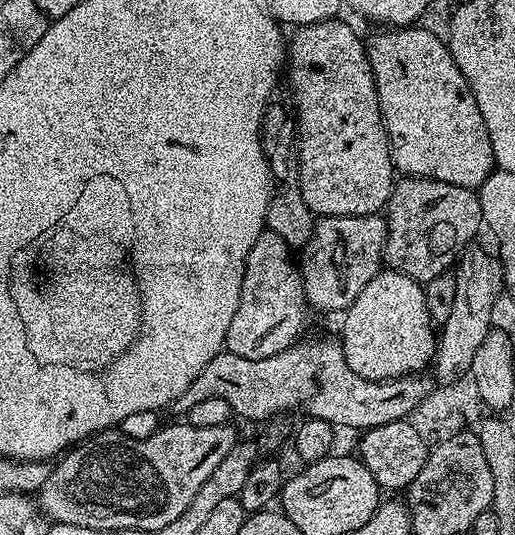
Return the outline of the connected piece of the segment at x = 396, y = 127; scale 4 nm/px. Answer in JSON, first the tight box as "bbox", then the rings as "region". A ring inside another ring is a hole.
{"bbox":[366,25,496,189],"region":[[[412,25],[410,27],[396,27],[394,29],[379,29],[375,36],[366,40],[367,60],[373,69],[373,77],[377,85],[377,101],[381,109],[383,124],[387,130],[387,139],[391,143],[391,161],[395,165],[396,172],[403,177],[414,177],[416,179],[436,179],[449,185],[458,187],[470,187],[478,189],[483,182],[496,170],[495,158],[493,157],[493,145],[489,141],[489,129],[485,129],[485,117],[481,117],[481,109],[477,109],[477,101],[451,56],[451,48],[446,42],[443,43],[431,31],[426,31],[423,25]]]}

